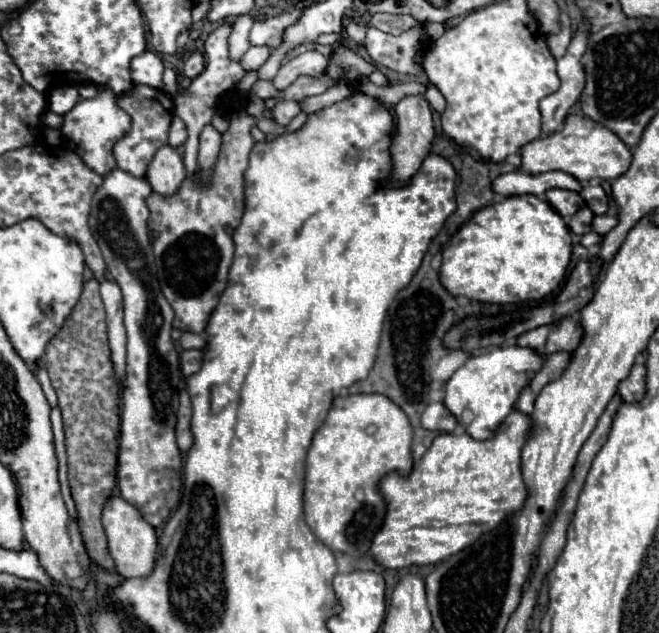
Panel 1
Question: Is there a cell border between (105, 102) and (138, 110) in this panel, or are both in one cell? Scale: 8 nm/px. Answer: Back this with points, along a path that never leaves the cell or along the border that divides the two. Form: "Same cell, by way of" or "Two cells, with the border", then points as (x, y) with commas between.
Two cells, with the border (117, 96), (118, 107), (123, 112), (126, 112), (131, 119), (130, 130), (114, 143), (113, 154), (116, 158), (117, 168)

